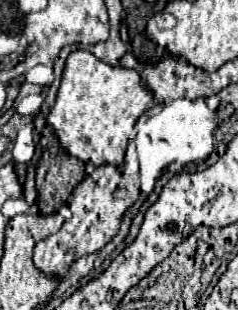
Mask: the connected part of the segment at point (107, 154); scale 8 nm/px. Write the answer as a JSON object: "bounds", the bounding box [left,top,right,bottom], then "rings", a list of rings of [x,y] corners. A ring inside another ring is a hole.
{"bounds":[47,49,153,165],"rings":[[[77,49],[67,57],[57,101],[47,117],[63,149],[93,165],[121,165],[129,135],[141,113],[153,107],[153,93],[141,83],[135,69],[113,67],[93,53]]]}

